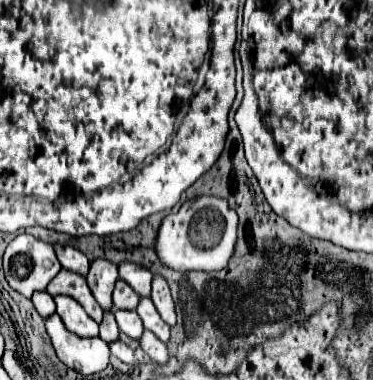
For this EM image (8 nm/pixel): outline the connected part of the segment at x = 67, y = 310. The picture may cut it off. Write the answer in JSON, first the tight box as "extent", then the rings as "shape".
{"extent":[54,297,98,337],"shape":[[[54,297],[56,313],[62,317],[68,331],[80,337],[94,337],[98,335],[98,323],[90,321],[86,313],[82,313],[82,305],[78,301],[70,301],[70,297]]]}

